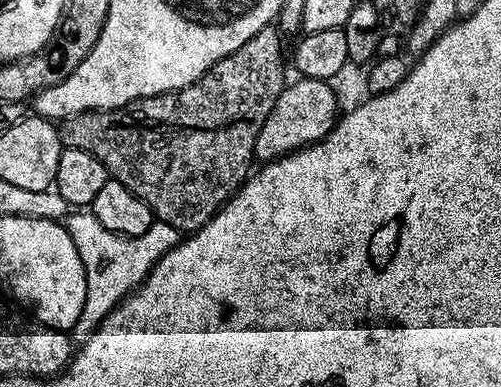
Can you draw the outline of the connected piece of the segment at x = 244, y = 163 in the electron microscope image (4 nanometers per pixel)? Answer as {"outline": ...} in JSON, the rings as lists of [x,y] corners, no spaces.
{"outline":[[[277,28],[261,29],[244,43],[244,47],[220,59],[188,87],[155,97],[141,97],[121,109],[97,109],[95,113],[67,117],[57,122],[62,148],[88,151],[88,155],[104,163],[113,180],[124,183],[132,195],[144,199],[157,220],[176,227],[179,234],[195,233],[222,210],[251,176],[250,161],[255,160],[256,135],[260,135],[264,119],[268,119],[272,107],[276,107],[276,99],[280,99],[288,84],[288,61],[282,58],[282,40],[283,34]]]}

